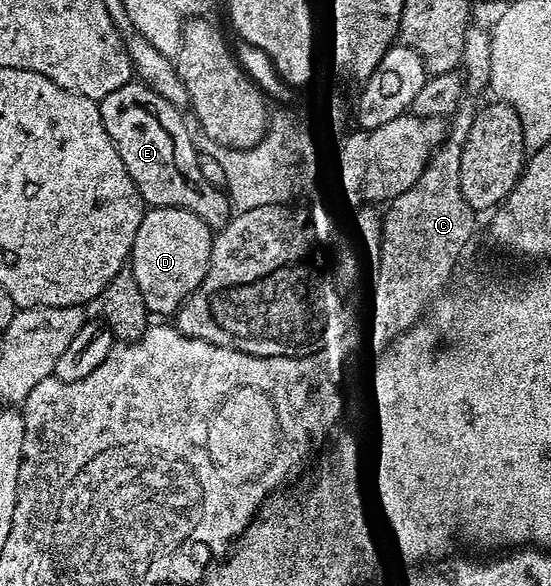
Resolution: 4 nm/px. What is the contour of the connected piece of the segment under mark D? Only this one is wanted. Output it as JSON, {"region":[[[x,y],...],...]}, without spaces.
{"region":[[[156,206],[147,209],[142,215],[140,224],[134,232],[130,244],[128,259],[128,277],[138,292],[139,300],[151,315],[173,315],[178,307],[186,301],[187,294],[198,284],[204,269],[204,251],[208,246],[208,234],[202,231],[199,215],[192,210],[181,210],[171,206]]]}

